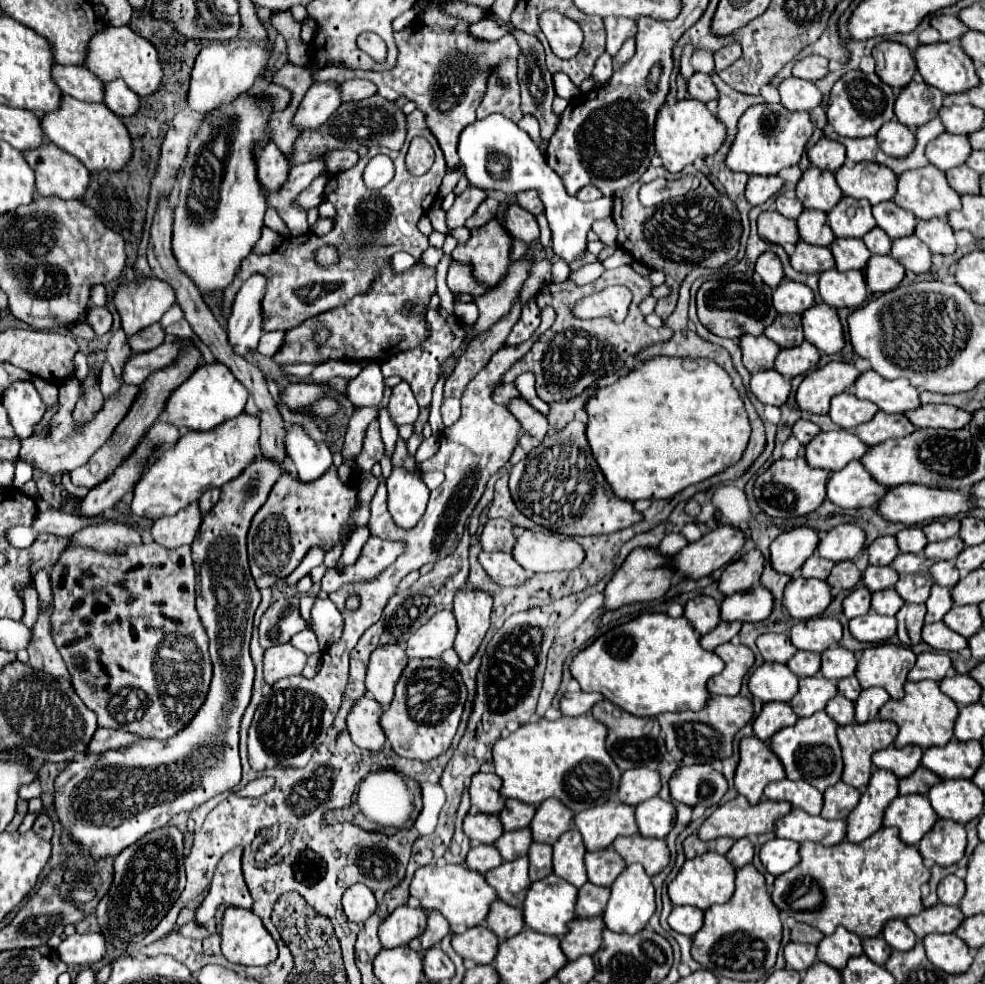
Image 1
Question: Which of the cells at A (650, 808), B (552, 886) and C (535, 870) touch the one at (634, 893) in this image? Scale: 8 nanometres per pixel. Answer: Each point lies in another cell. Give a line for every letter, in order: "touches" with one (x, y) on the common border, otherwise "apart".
A: apart
B: apart
C: apart

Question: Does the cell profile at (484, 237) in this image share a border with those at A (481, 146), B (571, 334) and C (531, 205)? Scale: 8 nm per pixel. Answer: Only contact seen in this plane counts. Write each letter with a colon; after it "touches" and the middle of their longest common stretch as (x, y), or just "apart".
A: apart
B: apart
C: apart

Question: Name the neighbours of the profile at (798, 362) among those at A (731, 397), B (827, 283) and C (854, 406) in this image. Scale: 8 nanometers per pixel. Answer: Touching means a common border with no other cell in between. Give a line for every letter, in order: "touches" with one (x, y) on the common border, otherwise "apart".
A: apart
B: apart
C: apart

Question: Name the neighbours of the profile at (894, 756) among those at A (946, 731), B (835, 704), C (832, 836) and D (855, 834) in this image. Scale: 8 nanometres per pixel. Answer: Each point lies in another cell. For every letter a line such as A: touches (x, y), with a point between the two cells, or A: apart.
A: touches (908, 745)
B: apart
C: apart
D: touches (888, 770)

